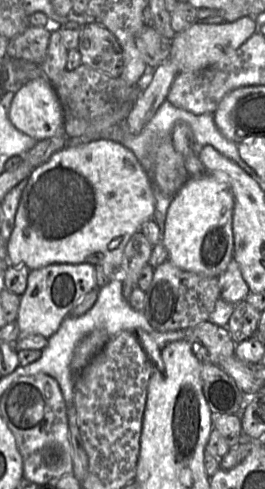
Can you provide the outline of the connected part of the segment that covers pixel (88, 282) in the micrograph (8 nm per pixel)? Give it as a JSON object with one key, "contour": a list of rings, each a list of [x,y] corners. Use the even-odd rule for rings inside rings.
{"contour":[[[54,263],[30,270],[26,290],[20,296],[16,318],[19,325],[18,338],[34,334],[50,337],[58,330],[77,302],[96,287],[95,267],[91,263]]]}

